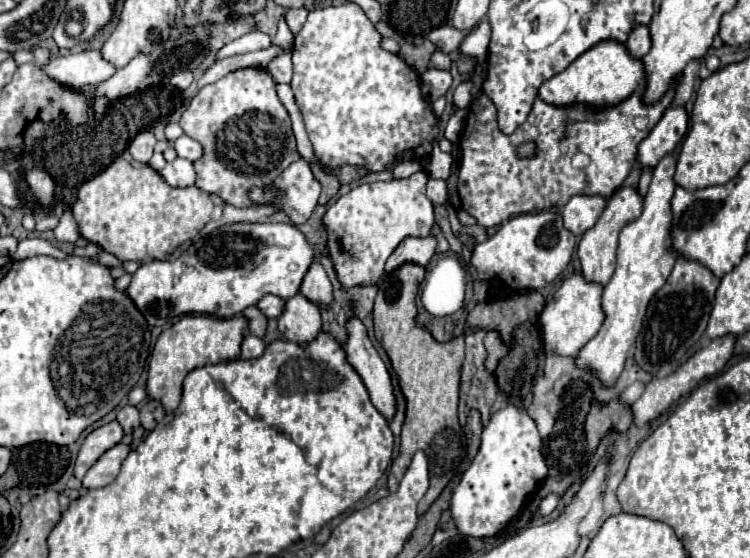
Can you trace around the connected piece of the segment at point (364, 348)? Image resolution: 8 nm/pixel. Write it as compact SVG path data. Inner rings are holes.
M352 315L350 321L346 321L346 333L348 333L348 341L344 345L344 351L346 351L348 363L362 377L374 407L390 421L394 415L396 403L394 403L392 381L386 365L376 353L372 341L368 339L366 327L358 317Z

